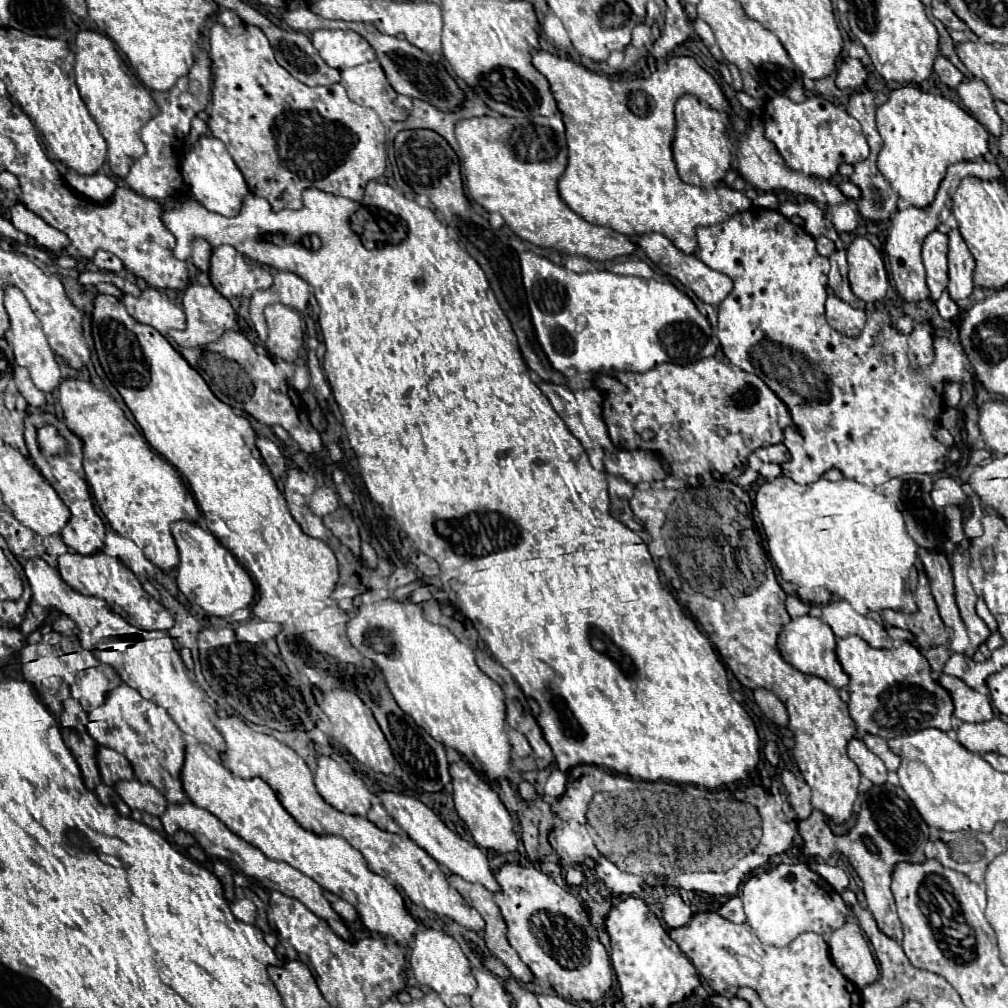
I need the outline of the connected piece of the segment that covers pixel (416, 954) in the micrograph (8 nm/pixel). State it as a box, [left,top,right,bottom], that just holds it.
[410,928,476,1000]

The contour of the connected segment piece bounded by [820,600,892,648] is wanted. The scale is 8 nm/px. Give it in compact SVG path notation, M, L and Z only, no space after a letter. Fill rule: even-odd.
M834 600L822 606L820 618L832 628L836 638L860 636L872 648L892 648L892 640L886 634L884 626L874 622L872 618L858 614L846 600Z

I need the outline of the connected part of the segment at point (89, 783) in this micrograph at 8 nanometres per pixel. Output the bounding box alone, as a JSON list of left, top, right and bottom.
[70,730,100,790]

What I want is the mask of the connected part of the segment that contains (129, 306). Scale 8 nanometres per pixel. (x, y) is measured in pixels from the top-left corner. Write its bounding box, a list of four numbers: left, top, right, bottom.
[124,288,186,338]

